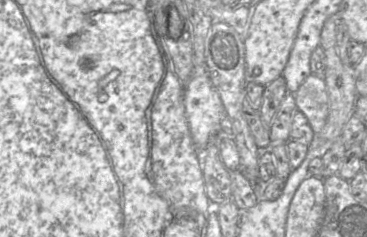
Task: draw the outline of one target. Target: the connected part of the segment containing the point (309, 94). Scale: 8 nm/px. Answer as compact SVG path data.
M310 74L294 95L297 110L305 115L317 135L324 128L330 109L324 77Z

